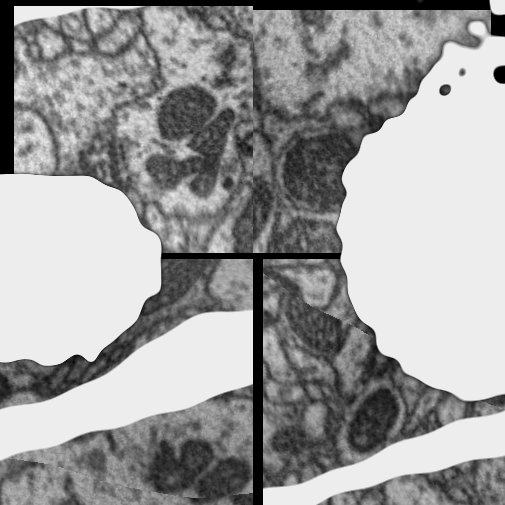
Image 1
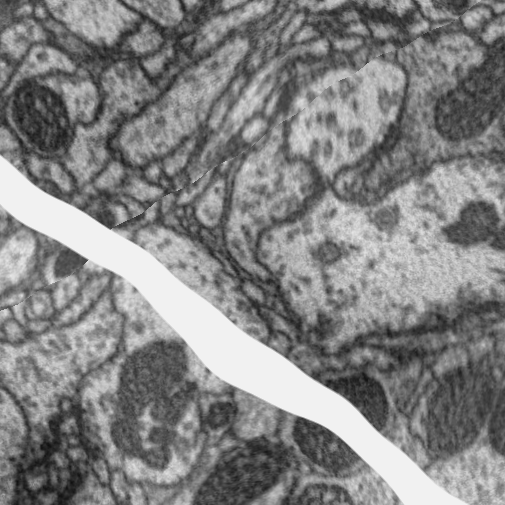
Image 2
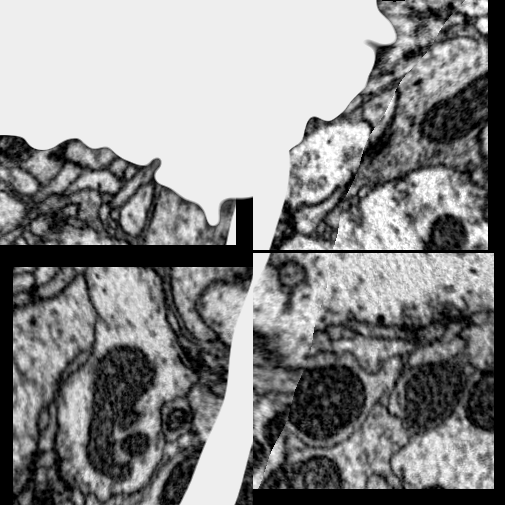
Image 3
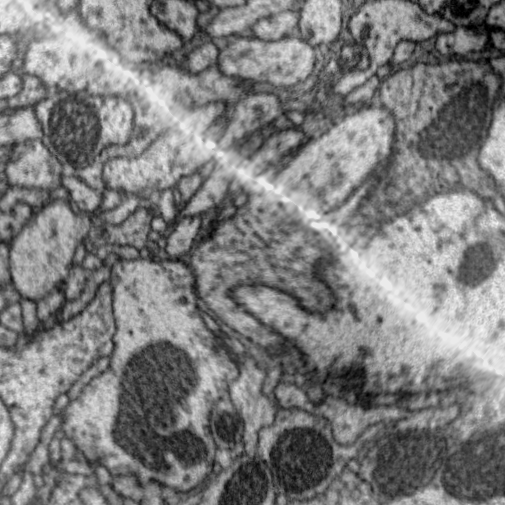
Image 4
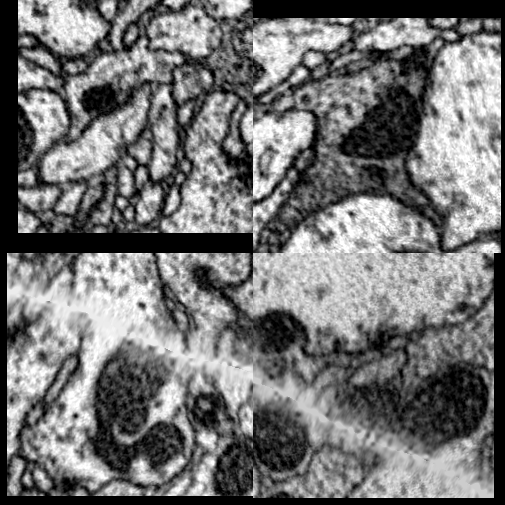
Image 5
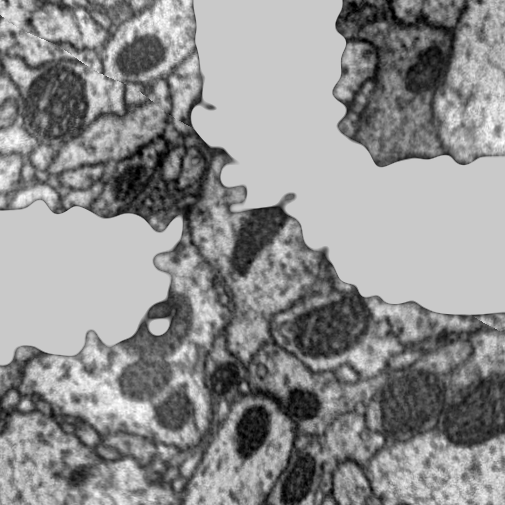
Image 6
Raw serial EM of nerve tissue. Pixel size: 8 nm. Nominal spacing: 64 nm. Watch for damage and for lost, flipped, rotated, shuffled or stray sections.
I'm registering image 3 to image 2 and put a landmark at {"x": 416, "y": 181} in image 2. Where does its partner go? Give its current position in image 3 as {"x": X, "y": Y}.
{"x": 392, "y": 186}

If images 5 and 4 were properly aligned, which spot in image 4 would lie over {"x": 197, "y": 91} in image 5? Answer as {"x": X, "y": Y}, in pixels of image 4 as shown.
{"x": 264, "y": 122}

